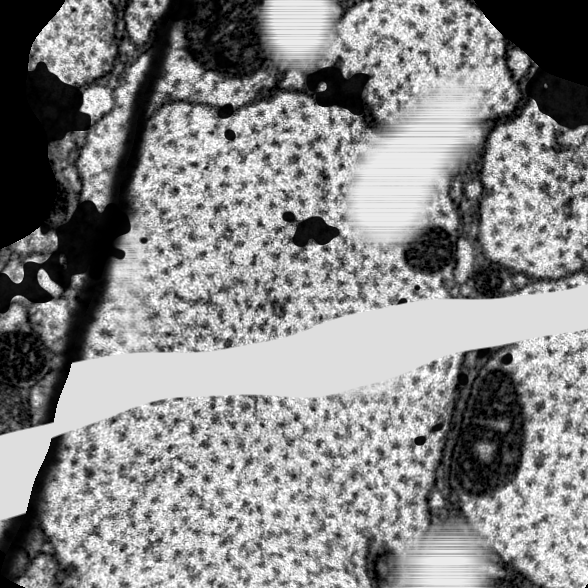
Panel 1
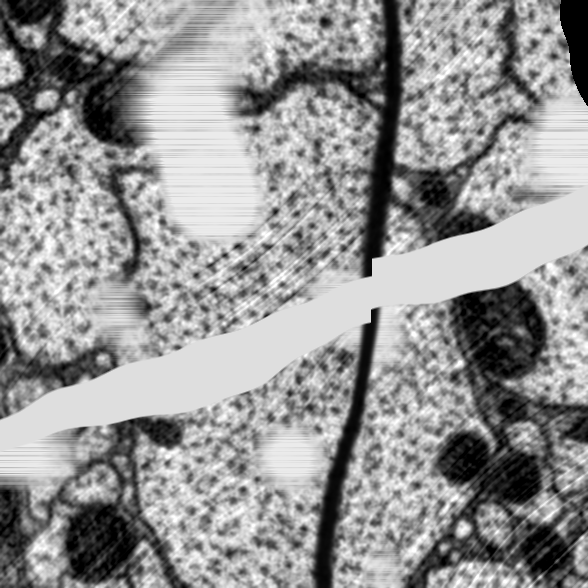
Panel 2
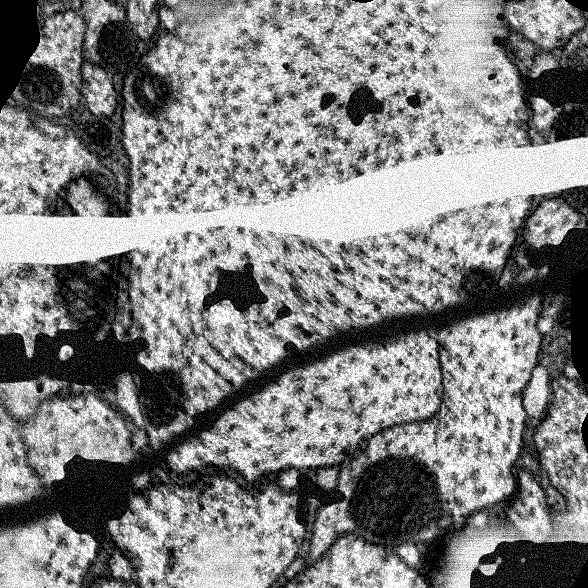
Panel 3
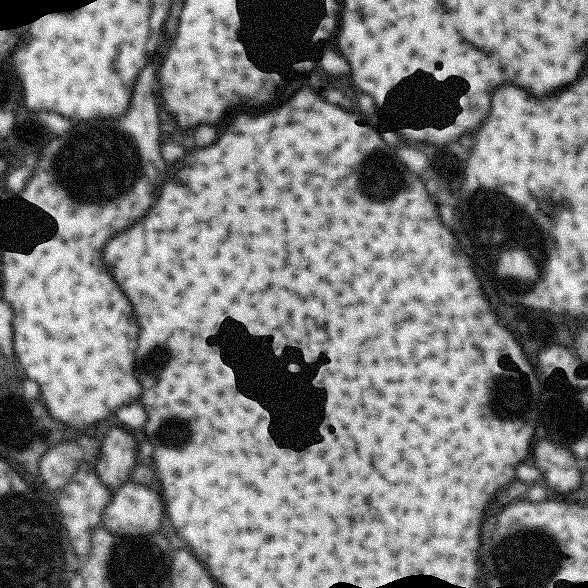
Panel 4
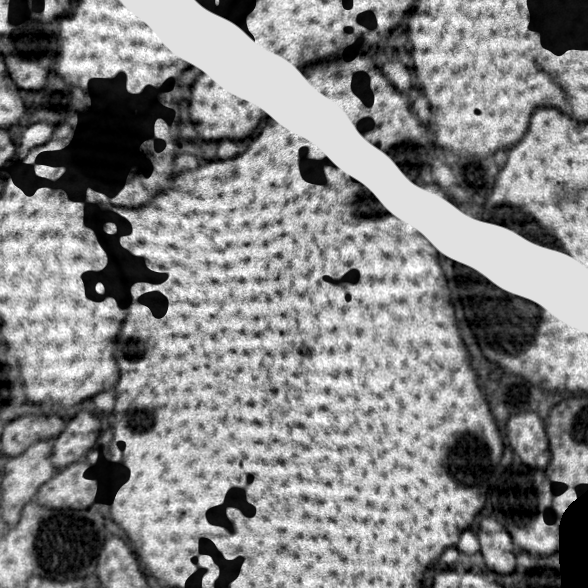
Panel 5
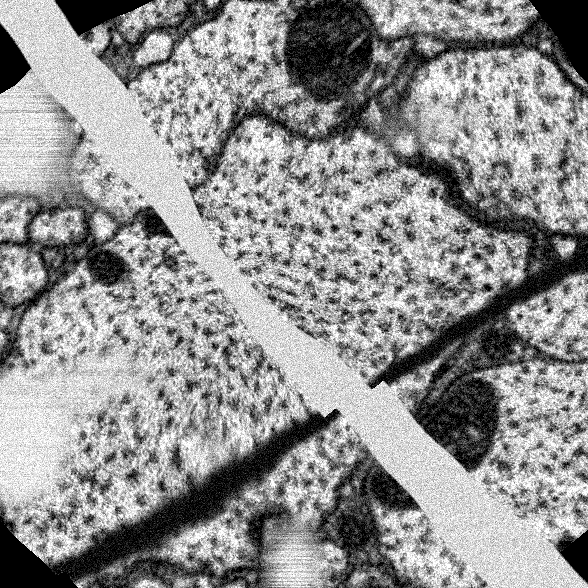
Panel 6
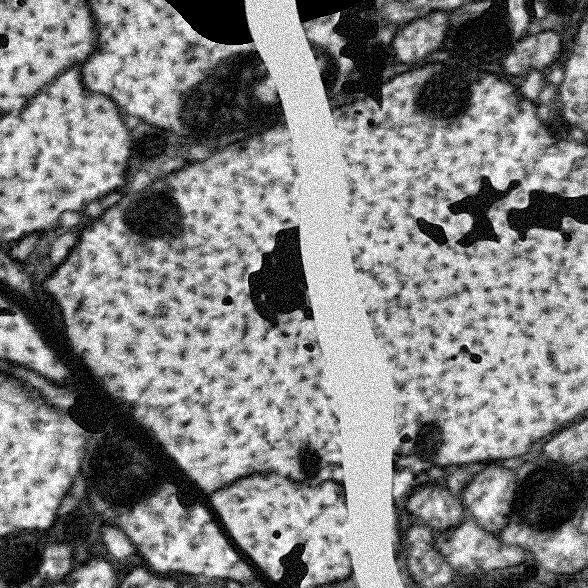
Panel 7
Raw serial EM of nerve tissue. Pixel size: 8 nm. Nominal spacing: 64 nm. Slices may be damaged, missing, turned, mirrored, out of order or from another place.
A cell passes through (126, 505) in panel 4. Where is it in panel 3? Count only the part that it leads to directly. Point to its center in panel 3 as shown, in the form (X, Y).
(553, 226)

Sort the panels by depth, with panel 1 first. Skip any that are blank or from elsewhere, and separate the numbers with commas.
1, 6, 3, 4, 7, 5, 2

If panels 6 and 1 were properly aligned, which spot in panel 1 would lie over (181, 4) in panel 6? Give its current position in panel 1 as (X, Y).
(106, 48)

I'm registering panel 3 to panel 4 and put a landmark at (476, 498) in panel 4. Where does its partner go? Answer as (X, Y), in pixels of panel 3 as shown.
(225, 24)

